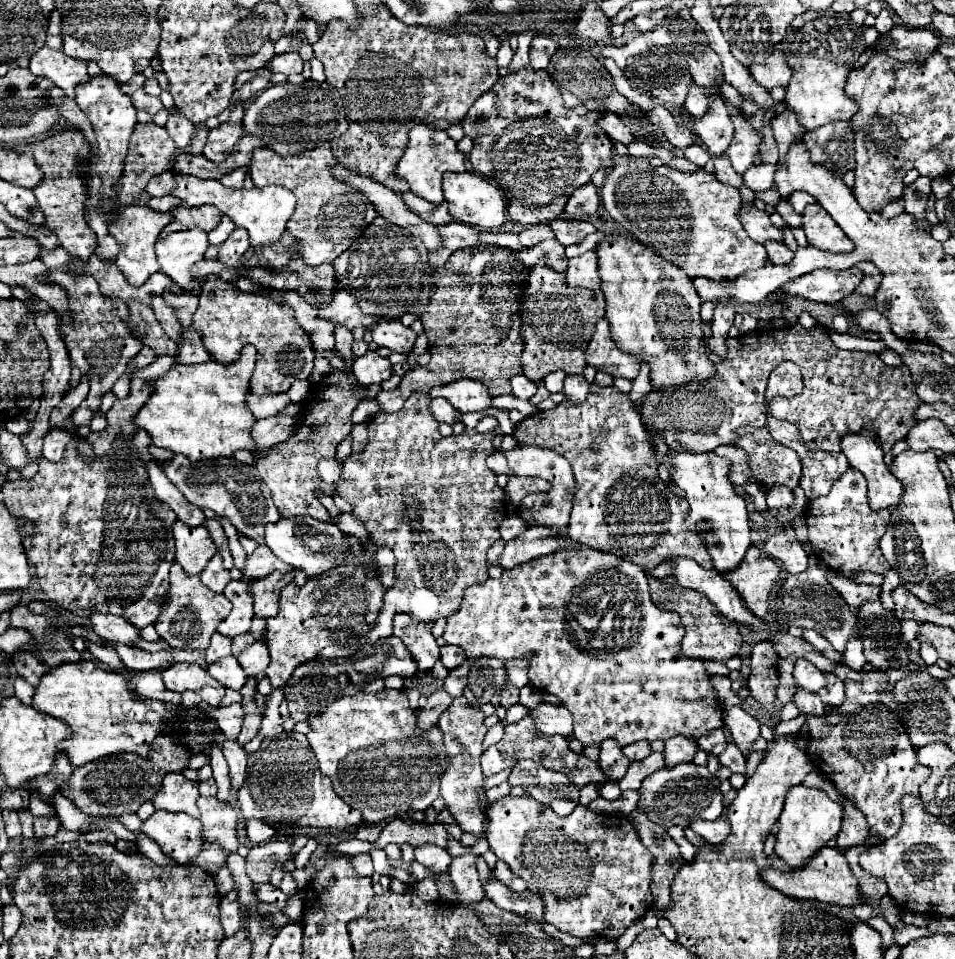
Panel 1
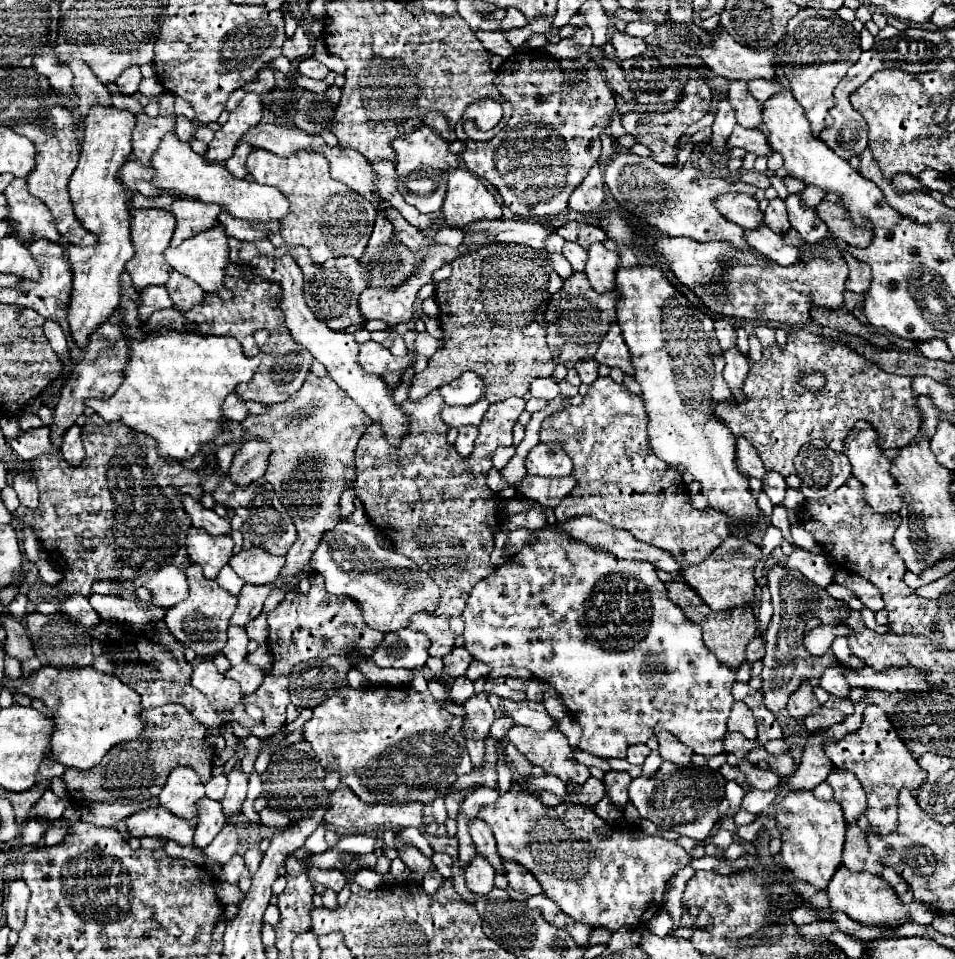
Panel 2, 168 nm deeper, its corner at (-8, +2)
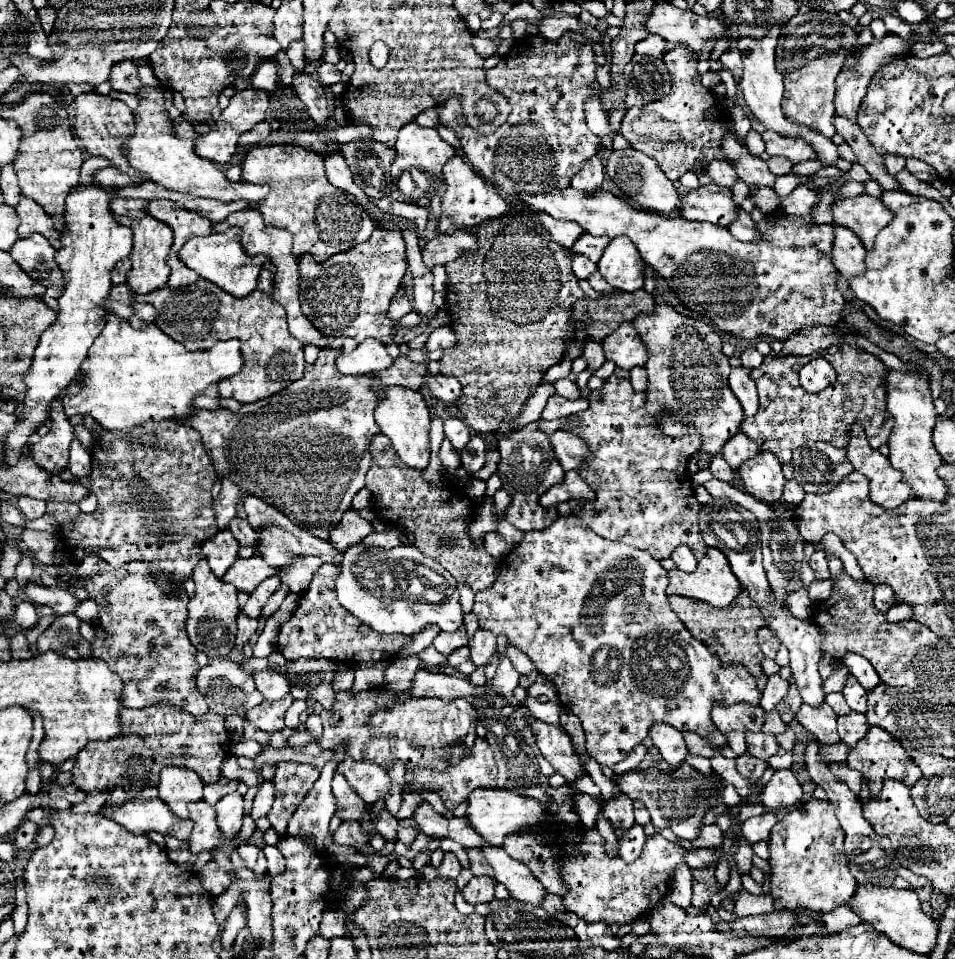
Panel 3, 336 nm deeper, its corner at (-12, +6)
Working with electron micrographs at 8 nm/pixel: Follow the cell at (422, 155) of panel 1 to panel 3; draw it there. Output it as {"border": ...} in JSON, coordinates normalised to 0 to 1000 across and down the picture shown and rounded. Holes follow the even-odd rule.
{"border":[[[426,128],[418,135],[416,149],[414,149],[416,164],[409,172],[409,189],[412,199],[407,201],[409,208],[435,212],[439,216],[449,216],[451,205],[458,201],[458,197],[464,193],[464,172],[476,164],[476,153],[468,151],[458,135],[441,132],[437,128]]]}

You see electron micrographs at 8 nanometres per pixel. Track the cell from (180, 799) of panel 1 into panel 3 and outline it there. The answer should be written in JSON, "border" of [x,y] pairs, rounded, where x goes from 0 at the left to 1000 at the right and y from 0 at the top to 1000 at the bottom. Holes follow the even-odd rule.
{"border":[[[190,800],[171,802],[164,823],[166,823],[166,831],[190,854],[198,852],[196,839],[200,835],[208,835],[213,831],[210,810],[204,804],[190,802]]]}

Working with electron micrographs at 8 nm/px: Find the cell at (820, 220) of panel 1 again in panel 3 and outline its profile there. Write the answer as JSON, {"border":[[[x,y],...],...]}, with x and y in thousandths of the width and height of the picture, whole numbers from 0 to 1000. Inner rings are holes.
{"border":[[[912,203],[874,210],[870,214],[870,222],[874,235],[891,239],[902,249],[908,262],[916,255],[918,243],[933,230],[933,220],[927,218],[927,214]]]}

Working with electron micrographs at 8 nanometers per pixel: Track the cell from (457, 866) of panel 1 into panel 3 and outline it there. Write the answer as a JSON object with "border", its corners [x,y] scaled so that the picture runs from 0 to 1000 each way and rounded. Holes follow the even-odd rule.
{"border":[[[495,914],[489,925],[485,927],[487,940],[499,944],[499,942],[512,942],[518,933],[518,919],[516,914]]]}

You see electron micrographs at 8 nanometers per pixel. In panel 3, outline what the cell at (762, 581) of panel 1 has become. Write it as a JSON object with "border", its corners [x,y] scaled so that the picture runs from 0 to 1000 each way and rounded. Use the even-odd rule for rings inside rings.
{"border":[[[742,570],[740,579],[730,587],[728,597],[715,597],[711,593],[701,595],[701,612],[698,612],[701,620],[705,620],[705,618],[717,620],[717,623],[724,623],[724,625],[738,627],[747,633],[761,633],[774,620],[774,616],[776,616],[776,608],[770,602],[770,597],[765,595],[765,589],[759,581],[759,577],[751,570]]]}

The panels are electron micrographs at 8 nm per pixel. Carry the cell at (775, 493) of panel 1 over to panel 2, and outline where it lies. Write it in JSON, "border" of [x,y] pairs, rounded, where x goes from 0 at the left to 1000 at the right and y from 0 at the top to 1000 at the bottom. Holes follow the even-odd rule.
{"border":[[[803,491],[803,497],[799,499],[799,512],[803,514],[803,518],[807,520],[809,527],[818,525],[820,518],[822,518],[822,512],[824,512],[822,497],[812,493],[812,491]]]}

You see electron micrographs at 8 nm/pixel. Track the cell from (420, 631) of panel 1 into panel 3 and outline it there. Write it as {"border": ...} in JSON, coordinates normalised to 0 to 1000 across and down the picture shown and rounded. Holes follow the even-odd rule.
{"border":[[[487,654],[474,658],[474,660],[460,660],[458,666],[453,668],[453,675],[462,681],[462,683],[470,683],[474,681],[476,677],[489,673],[489,662],[487,662]]]}

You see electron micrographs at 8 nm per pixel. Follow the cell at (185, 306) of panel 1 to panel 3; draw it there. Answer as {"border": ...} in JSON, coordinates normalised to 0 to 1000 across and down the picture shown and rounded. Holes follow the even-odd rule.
{"border":[[[179,264],[175,272],[177,272],[177,278],[179,278],[179,287],[177,287],[175,297],[177,297],[179,301],[198,299],[198,297],[202,297],[202,295],[208,291],[200,281],[196,281],[196,278],[192,276],[192,272],[187,272],[187,270],[185,270],[185,266],[183,266],[183,264]]]}

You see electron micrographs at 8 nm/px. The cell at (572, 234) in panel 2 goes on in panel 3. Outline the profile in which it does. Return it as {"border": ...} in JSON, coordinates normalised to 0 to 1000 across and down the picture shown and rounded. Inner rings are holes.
{"border":[[[610,243],[610,245],[602,251],[600,262],[602,262],[602,264],[610,264],[610,266],[617,268],[621,274],[625,274],[627,268],[629,268],[629,264],[631,264],[631,260],[636,258],[638,251],[640,251],[638,247],[623,247],[623,245]]]}

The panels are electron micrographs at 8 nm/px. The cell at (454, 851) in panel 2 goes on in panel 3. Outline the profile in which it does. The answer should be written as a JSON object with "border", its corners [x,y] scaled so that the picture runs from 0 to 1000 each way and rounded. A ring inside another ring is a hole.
{"border":[[[489,885],[489,894],[491,894],[491,902],[493,902],[495,912],[499,912],[499,914],[502,912],[514,912],[516,914],[514,904],[510,902],[510,898],[502,885]]]}

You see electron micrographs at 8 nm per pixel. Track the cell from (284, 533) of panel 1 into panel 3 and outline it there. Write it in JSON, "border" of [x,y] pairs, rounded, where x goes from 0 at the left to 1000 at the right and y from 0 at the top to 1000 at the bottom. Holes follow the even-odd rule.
{"border":[[[380,564],[365,568],[359,575],[359,585],[355,587],[355,602],[351,604],[355,629],[376,643],[382,652],[397,660],[424,660],[435,662],[449,652],[458,652],[462,658],[476,658],[485,652],[485,639],[481,631],[479,606],[451,581],[439,577],[432,568],[418,568],[412,572],[399,572],[382,568]]]}

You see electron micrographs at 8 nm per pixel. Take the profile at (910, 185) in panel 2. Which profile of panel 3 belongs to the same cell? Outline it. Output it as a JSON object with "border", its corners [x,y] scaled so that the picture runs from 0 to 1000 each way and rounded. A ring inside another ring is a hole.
{"border":[[[925,162],[927,166],[927,174],[929,178],[933,178],[935,182],[943,180],[948,176],[948,164],[937,164],[937,162]]]}

